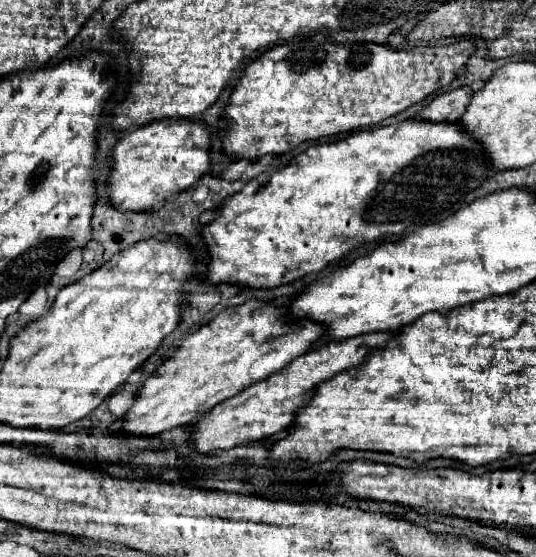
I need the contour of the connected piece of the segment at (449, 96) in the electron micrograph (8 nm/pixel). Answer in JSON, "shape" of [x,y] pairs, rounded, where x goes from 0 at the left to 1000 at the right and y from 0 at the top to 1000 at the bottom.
{"shape":[[[871,153],[845,160],[845,163],[834,163],[826,171],[815,171],[804,185],[797,185],[782,199],[778,210],[785,217],[808,217],[808,221],[826,221],[826,217],[849,221],[868,203],[879,171],[882,171],[882,163]]]}

